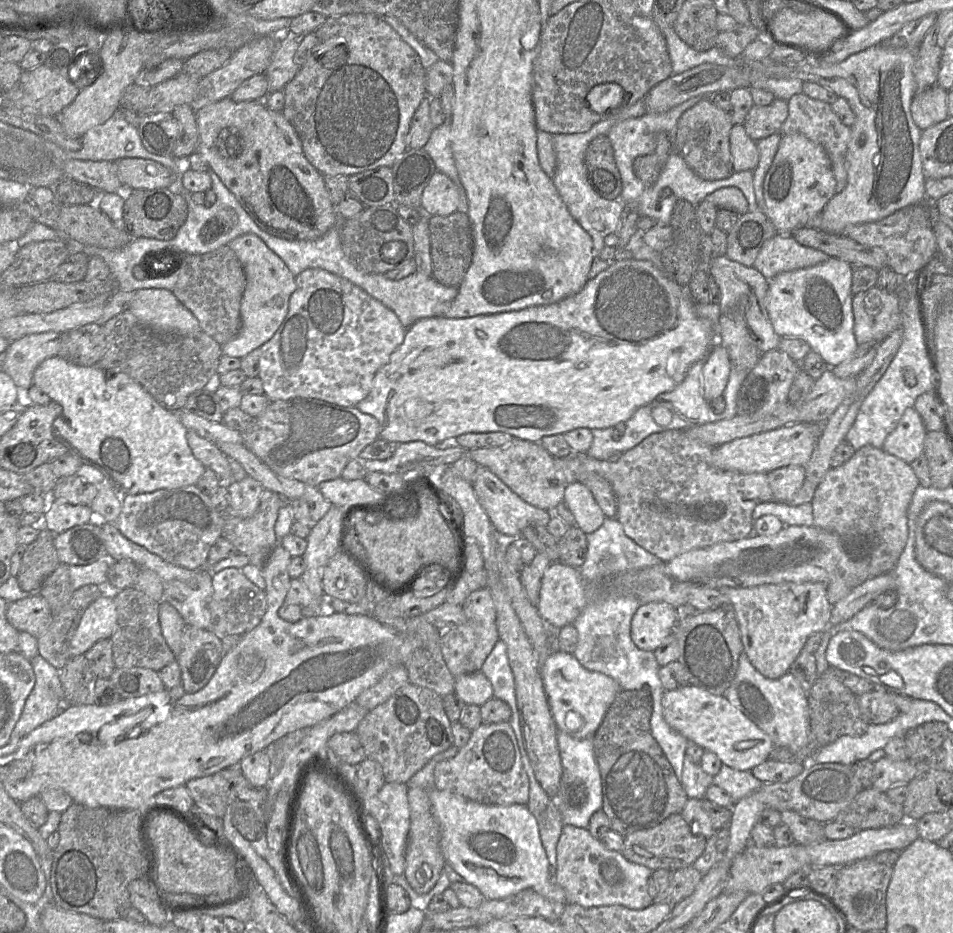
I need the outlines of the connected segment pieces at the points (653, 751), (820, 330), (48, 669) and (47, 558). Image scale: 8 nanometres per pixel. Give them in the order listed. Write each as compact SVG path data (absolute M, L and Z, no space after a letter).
M621 690L593 736L602 779L602 810L610 828L622 836L651 828L670 815L680 813L688 800L671 764L652 736L652 711L648 690Z
M830 257L825 262L782 272L769 280L765 306L775 333L779 337L804 339L818 352L829 368L848 359L857 349L851 292L852 265Z
M39 654L30 662L35 674L35 685L11 733L10 744L17 744L34 729L65 711L65 705L68 705L64 699L59 670Z
M45 527L37 538L26 546L17 574L19 587L26 592L37 592L43 581L60 564L54 546L55 535Z

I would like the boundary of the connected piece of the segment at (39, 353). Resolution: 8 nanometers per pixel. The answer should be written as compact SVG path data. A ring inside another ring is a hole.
M55 331L26 335L9 343L5 351L3 372L8 374L20 391L27 391L33 385L33 373L45 359L58 353L60 334Z

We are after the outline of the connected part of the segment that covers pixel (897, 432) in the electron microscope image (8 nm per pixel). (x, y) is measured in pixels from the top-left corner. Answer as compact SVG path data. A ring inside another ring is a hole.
M914 407L907 408L896 428L886 437L882 449L910 464L924 452L927 431Z

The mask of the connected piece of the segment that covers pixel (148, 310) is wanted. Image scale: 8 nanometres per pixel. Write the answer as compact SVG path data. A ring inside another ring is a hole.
M138 289L128 310L159 332L192 333L202 330L196 316L181 303L172 290Z

